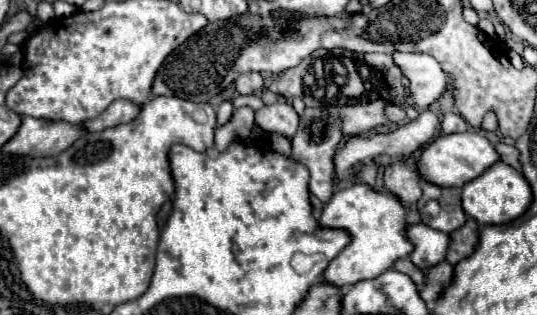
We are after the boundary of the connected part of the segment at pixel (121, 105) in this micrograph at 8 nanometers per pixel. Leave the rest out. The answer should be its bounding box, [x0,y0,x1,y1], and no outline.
[83,100,139,132]

